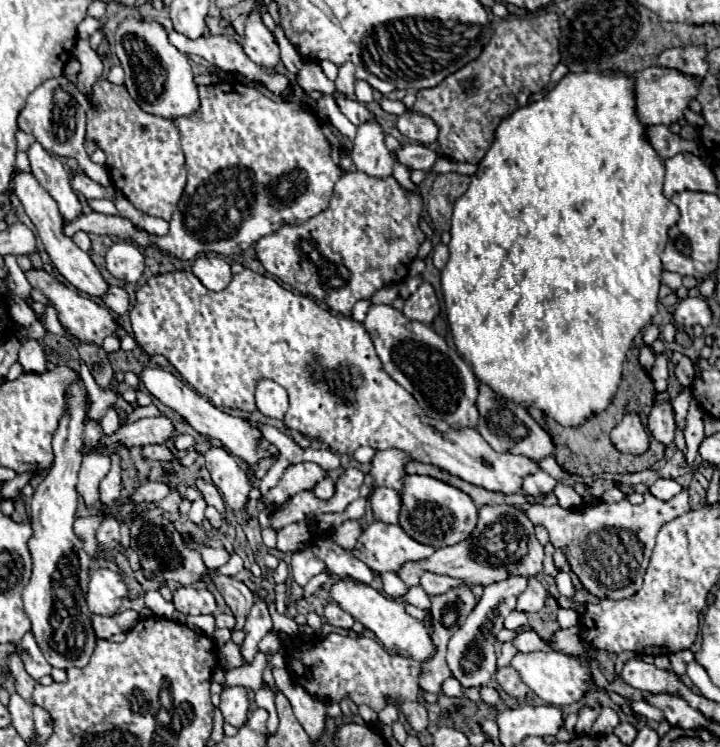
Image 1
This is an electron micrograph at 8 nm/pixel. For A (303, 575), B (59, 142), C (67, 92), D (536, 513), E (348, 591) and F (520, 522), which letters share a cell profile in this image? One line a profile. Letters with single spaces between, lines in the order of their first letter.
A
B C
D
E
F

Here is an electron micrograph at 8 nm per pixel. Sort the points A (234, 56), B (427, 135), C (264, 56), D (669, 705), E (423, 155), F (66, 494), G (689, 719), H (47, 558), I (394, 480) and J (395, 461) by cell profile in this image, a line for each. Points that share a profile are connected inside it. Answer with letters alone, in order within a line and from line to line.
A
B
C
D G
E
F H
I J

